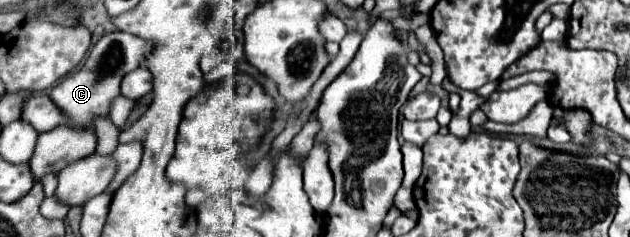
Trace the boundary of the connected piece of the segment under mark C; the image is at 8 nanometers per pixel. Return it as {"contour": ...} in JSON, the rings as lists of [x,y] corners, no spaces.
{"contour":[[[112,31],[100,37],[100,41],[92,47],[90,55],[86,57],[84,65],[76,71],[64,77],[52,91],[50,99],[72,117],[72,125],[76,127],[88,127],[92,125],[92,117],[96,115],[108,115],[110,101],[120,93],[120,81],[126,73],[140,67],[140,63],[146,59],[146,53],[150,53],[152,45],[146,39],[140,39],[132,33]]]}

